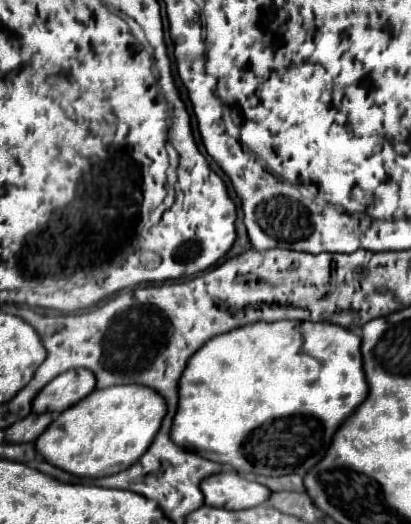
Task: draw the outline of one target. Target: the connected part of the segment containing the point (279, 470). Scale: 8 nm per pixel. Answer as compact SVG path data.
M253 322L205 342L189 362L179 382L179 408L171 440L203 458L227 464L239 474L285 476L313 468L329 448L337 428L367 398L361 362L361 338L347 328L327 322Z

